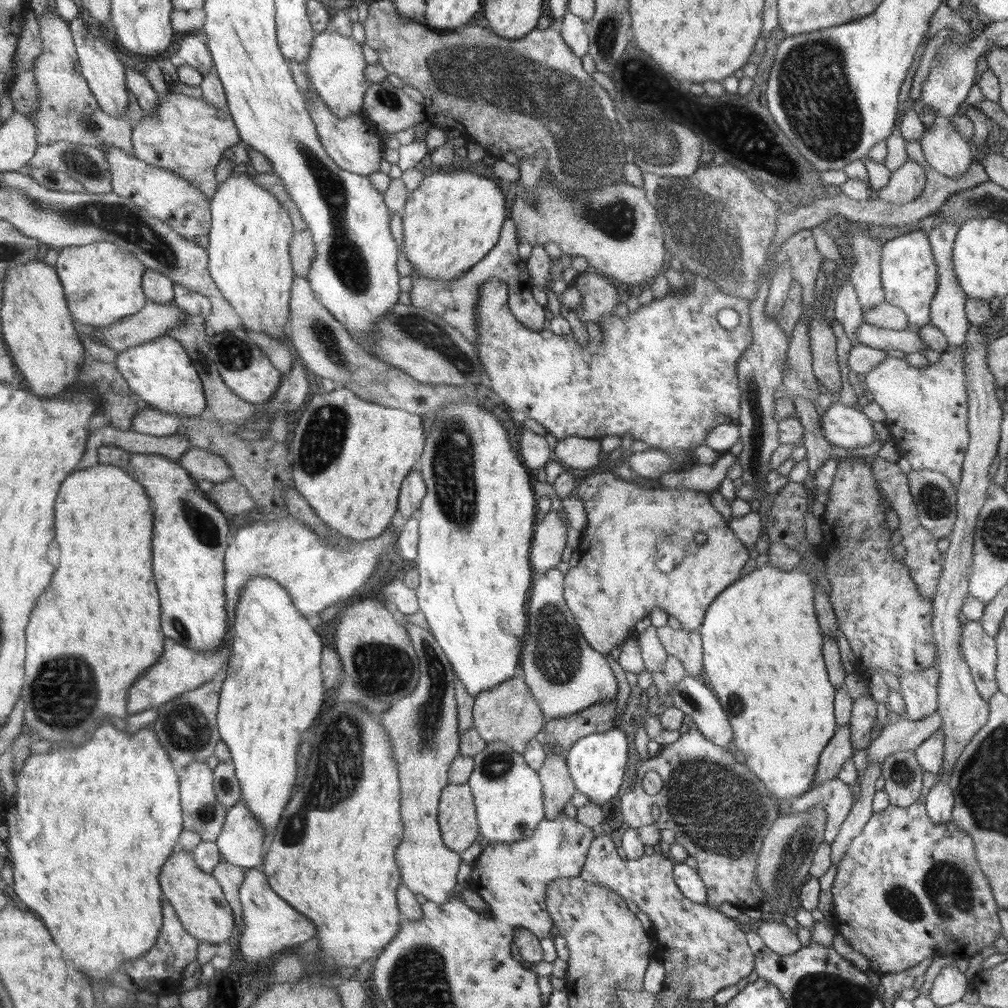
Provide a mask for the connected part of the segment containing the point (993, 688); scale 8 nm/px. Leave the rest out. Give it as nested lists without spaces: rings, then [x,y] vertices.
[[[969,621],[962,626],[960,648],[980,696],[989,701],[990,697],[999,691],[995,679],[997,665],[995,638],[982,629],[981,622]]]

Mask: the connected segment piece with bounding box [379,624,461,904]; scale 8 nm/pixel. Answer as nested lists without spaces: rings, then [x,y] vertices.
[[[408,624],[406,628],[419,658],[419,681],[416,688],[408,696],[393,703],[379,717],[382,726],[389,734],[391,748],[394,751],[394,761],[399,772],[400,814],[404,827],[404,837],[395,850],[395,861],[401,874],[401,882],[415,895],[422,894],[427,900],[436,904],[444,904],[460,888],[456,874],[458,874],[461,855],[450,850],[443,843],[438,822],[439,798],[443,788],[449,783],[450,765],[459,756],[459,720],[454,688],[455,672],[430,630],[414,624]]]

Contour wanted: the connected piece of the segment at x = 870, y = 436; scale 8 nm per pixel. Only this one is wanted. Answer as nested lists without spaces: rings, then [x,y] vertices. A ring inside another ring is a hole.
[[[836,400],[820,413],[820,424],[822,434],[832,446],[853,449],[876,440],[873,421],[862,411]]]

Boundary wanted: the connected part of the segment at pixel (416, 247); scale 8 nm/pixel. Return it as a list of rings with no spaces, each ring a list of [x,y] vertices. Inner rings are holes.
[[[431,169],[425,173],[420,186],[408,195],[405,202],[404,216],[402,216],[403,226],[403,241],[401,249],[406,258],[410,261],[413,270],[415,270],[413,277],[425,276],[426,278],[433,278],[434,280],[452,280],[458,278],[466,270],[470,270],[477,262],[480,262],[485,254],[498,242],[501,228],[506,220],[506,198],[502,193],[502,189],[498,187],[498,184],[494,183],[491,179],[482,177],[482,175],[476,175],[476,173],[470,173],[470,171],[459,171],[459,169]]]

